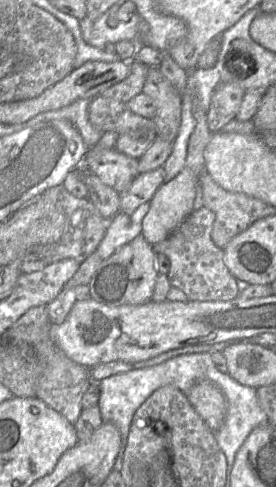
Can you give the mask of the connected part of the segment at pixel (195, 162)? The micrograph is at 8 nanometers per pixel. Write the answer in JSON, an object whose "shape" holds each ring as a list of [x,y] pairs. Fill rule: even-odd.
{"shape":[[[193,96],[192,101],[193,114],[197,124],[189,139],[185,166],[178,175],[164,182],[158,188],[150,200],[150,208],[142,220],[141,234],[151,245],[165,240],[194,210],[193,204],[196,187],[199,183],[200,175],[204,171],[205,147],[209,143],[213,133],[208,127],[207,113],[201,109],[195,109]]]}

